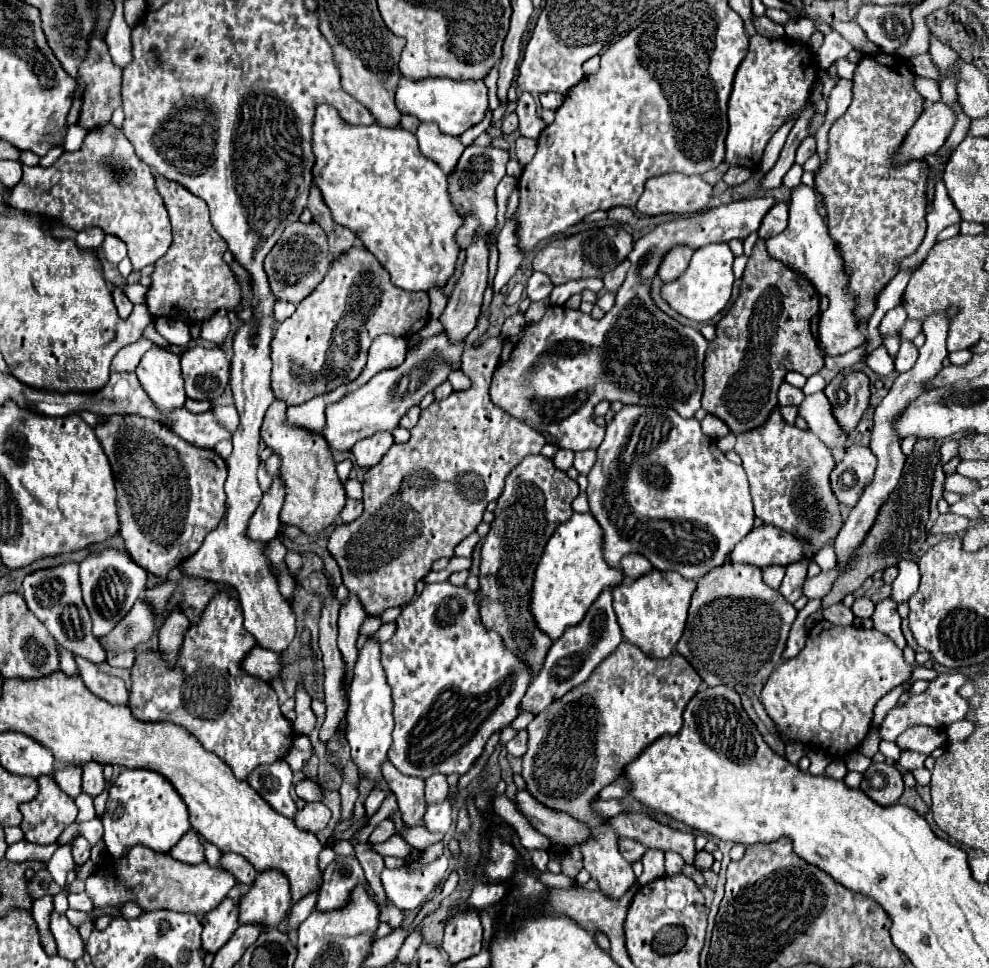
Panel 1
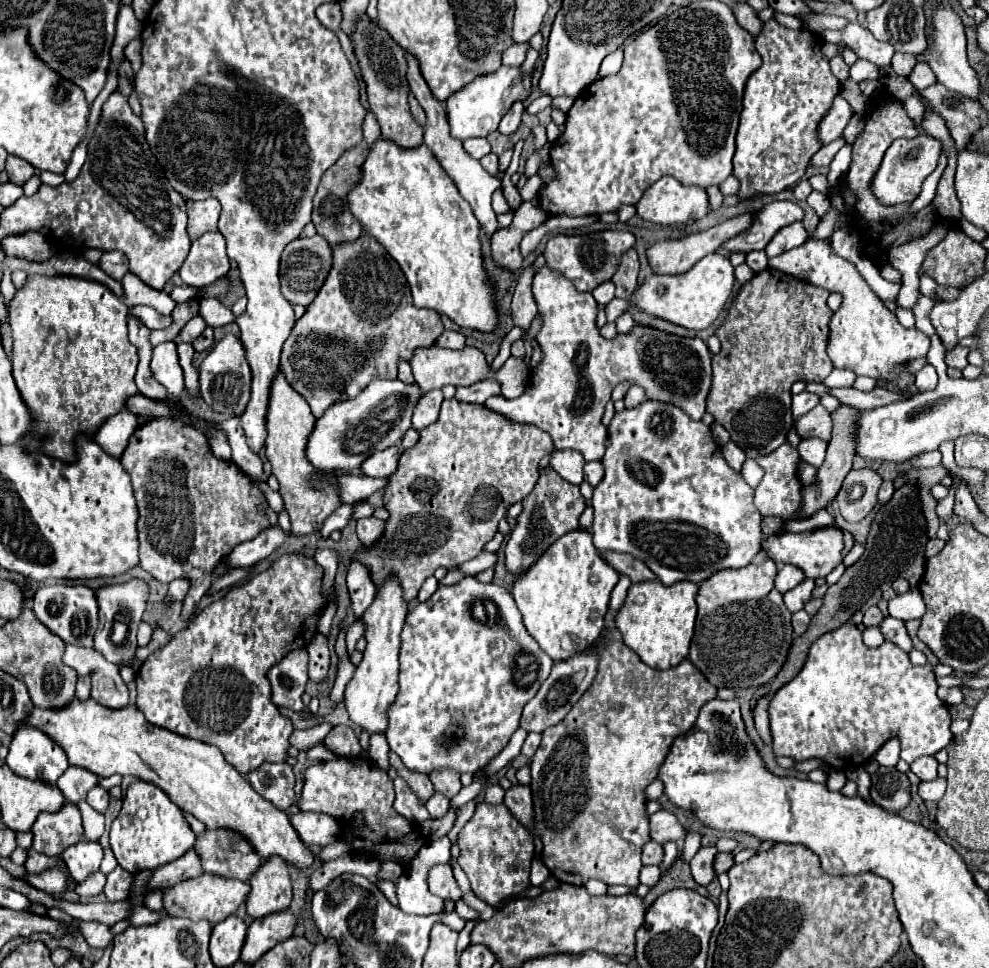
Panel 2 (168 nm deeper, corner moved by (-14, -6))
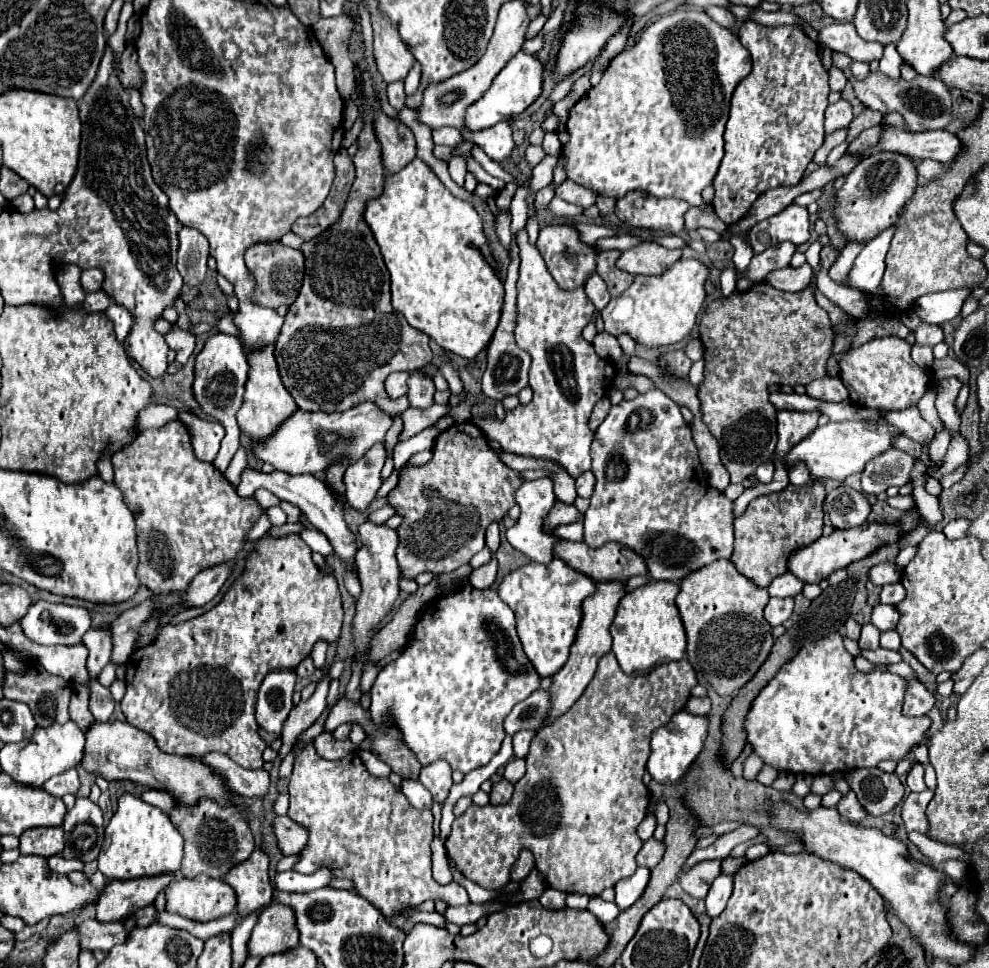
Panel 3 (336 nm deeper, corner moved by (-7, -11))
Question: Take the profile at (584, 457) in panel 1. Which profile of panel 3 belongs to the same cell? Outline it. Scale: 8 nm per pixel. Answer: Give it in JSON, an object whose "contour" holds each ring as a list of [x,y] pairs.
{"contour":[[[585,471],[577,477],[577,495],[591,497],[593,487],[595,487],[595,475],[591,471]]]}

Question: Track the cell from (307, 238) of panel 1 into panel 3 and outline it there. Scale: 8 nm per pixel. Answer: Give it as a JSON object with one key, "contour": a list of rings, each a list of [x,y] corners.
{"contour":[[[261,243],[261,245],[253,245],[251,249],[247,249],[245,261],[251,273],[255,273],[255,279],[257,279],[255,299],[259,303],[273,307],[273,309],[281,305],[291,307],[295,303],[299,289],[303,285],[303,277],[305,277],[305,259],[303,259],[301,249],[293,249],[283,243]]]}

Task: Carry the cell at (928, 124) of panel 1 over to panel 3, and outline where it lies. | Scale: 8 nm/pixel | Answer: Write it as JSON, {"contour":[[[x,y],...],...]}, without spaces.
{"contour":[[[873,153],[859,161],[859,165],[847,175],[845,185],[837,193],[835,213],[839,229],[847,241],[869,241],[883,229],[893,225],[903,205],[913,197],[917,187],[917,169],[911,157],[903,153]]]}

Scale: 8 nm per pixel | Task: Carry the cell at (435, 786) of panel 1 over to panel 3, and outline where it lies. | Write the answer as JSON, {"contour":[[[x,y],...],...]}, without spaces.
{"contour":[[[435,761],[435,765],[427,765],[421,769],[419,781],[431,791],[431,795],[437,803],[443,803],[453,785],[451,767],[447,765],[447,761]]]}

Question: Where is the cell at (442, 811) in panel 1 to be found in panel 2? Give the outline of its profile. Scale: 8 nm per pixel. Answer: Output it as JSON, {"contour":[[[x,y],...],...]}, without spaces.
{"contour":[[[434,792],[430,796],[430,800],[426,802],[426,808],[428,808],[432,818],[442,818],[448,812],[448,798],[442,796],[440,792]]]}

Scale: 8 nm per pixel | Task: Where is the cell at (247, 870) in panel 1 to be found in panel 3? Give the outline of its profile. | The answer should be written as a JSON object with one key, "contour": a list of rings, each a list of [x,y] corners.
{"contour":[[[199,801],[193,807],[177,805],[171,813],[171,821],[185,839],[185,857],[181,863],[181,875],[187,879],[205,873],[215,879],[223,879],[235,865],[243,863],[255,851],[255,839],[247,821],[233,807],[219,807],[215,801]]]}

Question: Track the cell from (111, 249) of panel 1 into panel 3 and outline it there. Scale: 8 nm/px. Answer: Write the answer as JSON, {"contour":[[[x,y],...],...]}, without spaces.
{"contour":[[[85,269],[81,275],[81,285],[87,291],[97,291],[103,285],[103,269]]]}

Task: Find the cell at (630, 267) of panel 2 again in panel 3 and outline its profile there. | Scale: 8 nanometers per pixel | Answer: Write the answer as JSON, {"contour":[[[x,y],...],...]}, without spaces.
{"contour":[[[601,251],[599,253],[599,275],[601,279],[607,283],[611,297],[619,297],[631,283],[633,283],[633,275],[627,271],[621,271],[617,267],[617,259],[619,259],[621,251]]]}

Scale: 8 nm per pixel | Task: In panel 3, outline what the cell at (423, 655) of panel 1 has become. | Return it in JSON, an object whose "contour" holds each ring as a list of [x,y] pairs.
{"contour":[[[465,583],[459,591],[441,595],[441,597],[437,597],[437,599],[433,599],[433,601],[429,603],[429,607],[425,609],[423,617],[421,617],[419,623],[415,625],[415,631],[413,631],[409,643],[401,649],[399,657],[397,657],[395,661],[387,663],[387,665],[381,669],[377,681],[375,681],[373,689],[371,689],[371,719],[373,719],[375,727],[377,727],[379,731],[383,731],[383,733],[387,733],[387,731],[391,731],[391,729],[399,731],[399,733],[401,733],[401,743],[403,743],[409,751],[415,753],[417,761],[419,761],[423,767],[425,767],[425,765],[431,765],[431,763],[437,761],[437,759],[443,759],[443,761],[447,761],[447,763],[451,765],[453,771],[469,773],[469,771],[473,771],[473,769],[477,769],[477,767],[487,765],[487,763],[491,761],[491,757],[497,755],[497,751],[499,751],[499,747],[501,747],[501,741],[503,741],[505,735],[507,735],[507,733],[505,733],[505,727],[503,727],[505,717],[511,713],[511,709],[513,709],[519,701],[527,699],[535,689],[539,689],[539,685],[541,685],[541,677],[539,677],[539,673],[533,669],[529,657],[525,655],[525,651],[523,651],[523,647],[521,647],[521,641],[519,641],[519,637],[517,637],[517,631],[515,631],[515,613],[509,609],[509,605],[505,605],[505,603],[499,599],[497,591],[493,591],[493,589],[475,589],[471,583]]]}

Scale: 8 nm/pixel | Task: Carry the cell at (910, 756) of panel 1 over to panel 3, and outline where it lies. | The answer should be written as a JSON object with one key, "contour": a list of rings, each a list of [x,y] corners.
{"contour":[[[915,761],[915,763],[911,765],[909,775],[907,775],[907,785],[909,785],[911,791],[923,791],[923,789],[927,789],[927,787],[925,787],[925,781],[923,781],[923,773],[925,773],[923,765]]]}

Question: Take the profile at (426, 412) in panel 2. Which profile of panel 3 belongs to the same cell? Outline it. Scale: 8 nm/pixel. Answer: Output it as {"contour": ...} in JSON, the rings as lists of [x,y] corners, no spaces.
{"contour":[[[417,371],[409,377],[409,393],[407,393],[409,407],[429,409],[435,403],[433,395],[435,395],[435,385],[429,377],[423,377],[421,371]]]}

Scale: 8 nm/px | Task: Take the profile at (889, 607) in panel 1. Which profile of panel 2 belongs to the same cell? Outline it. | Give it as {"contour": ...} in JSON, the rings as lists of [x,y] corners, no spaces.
{"contour":[[[886,616],[878,628],[884,634],[884,640],[890,640],[898,648],[902,648],[904,652],[910,652],[912,650],[912,640],[906,634],[906,628],[904,628],[904,622],[902,620],[896,620],[892,616]]]}

